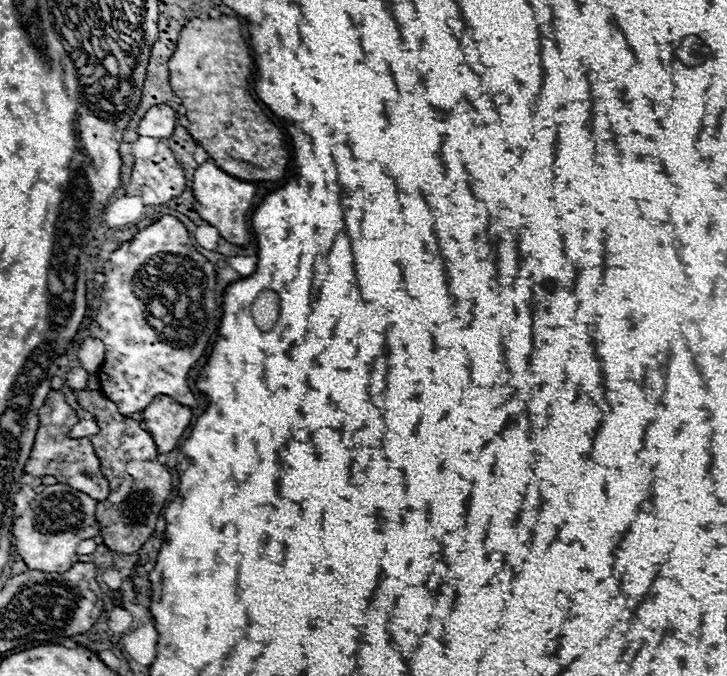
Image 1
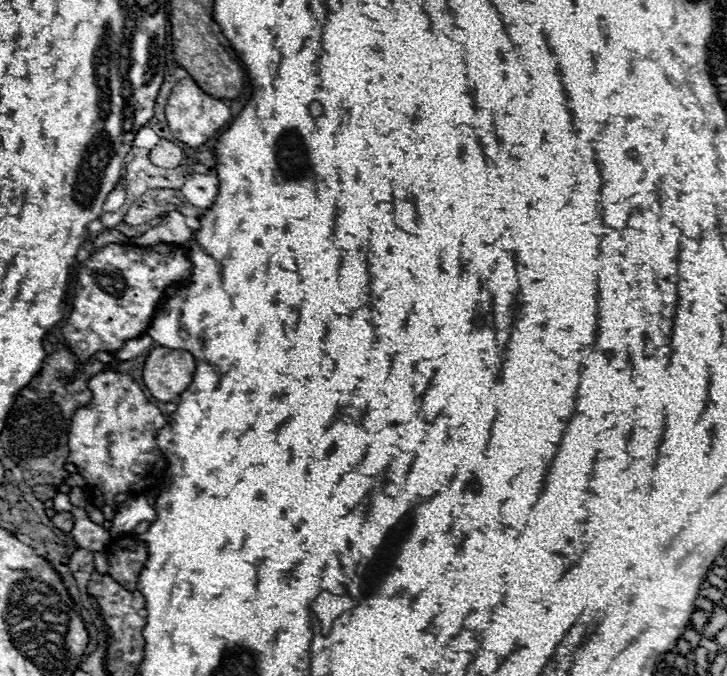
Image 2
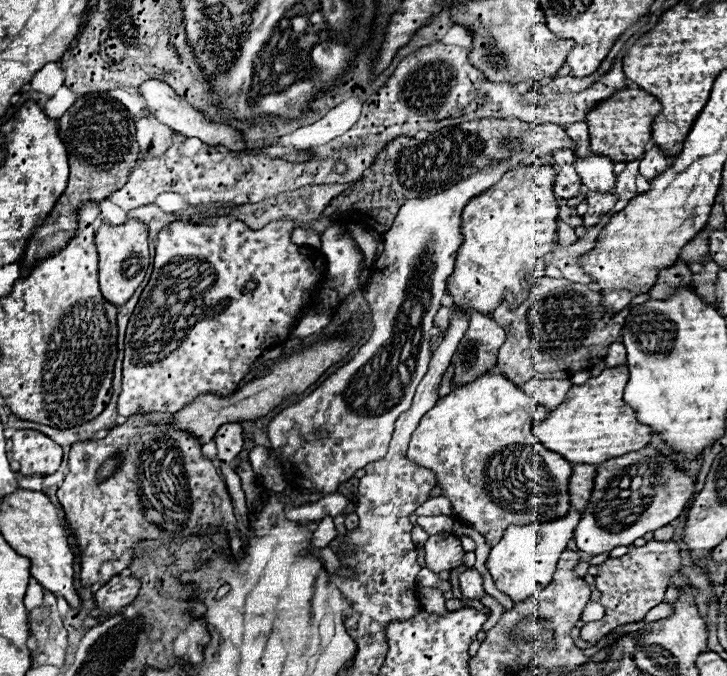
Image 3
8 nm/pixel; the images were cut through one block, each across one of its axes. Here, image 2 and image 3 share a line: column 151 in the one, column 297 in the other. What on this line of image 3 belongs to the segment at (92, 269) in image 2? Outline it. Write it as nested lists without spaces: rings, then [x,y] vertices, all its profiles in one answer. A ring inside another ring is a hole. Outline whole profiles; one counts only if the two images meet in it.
[[[222,216],[222,218],[210,218],[204,224],[186,224],[186,222],[172,222],[158,234],[156,242],[156,258],[154,258],[154,270],[152,278],[146,284],[134,314],[130,316],[128,328],[126,328],[126,340],[124,340],[124,376],[122,376],[122,392],[118,396],[118,414],[120,416],[130,416],[132,412],[168,412],[176,414],[184,406],[192,404],[198,396],[210,392],[214,396],[230,396],[238,382],[244,378],[244,374],[252,368],[252,364],[262,356],[262,352],[282,346],[300,316],[308,310],[312,304],[314,292],[318,284],[324,280],[324,270],[314,268],[314,262],[310,256],[302,254],[302,248],[290,242],[294,222],[292,220],[280,220],[280,222],[270,222],[262,230],[250,230],[246,224],[232,216]]]

